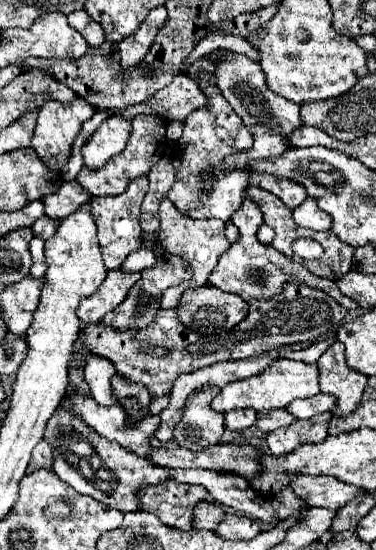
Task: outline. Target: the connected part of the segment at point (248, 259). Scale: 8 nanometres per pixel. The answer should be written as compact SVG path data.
M248 196L244 198L242 206L232 214L230 222L240 230L242 236L240 236L238 242L234 242L234 244L230 246L230 250L228 250L226 254L220 256L218 266L216 266L214 272L210 274L212 286L216 286L216 288L220 288L220 290L224 290L224 292L238 294L242 300L250 302L250 300L260 300L260 298L262 298L262 300L274 298L274 296L278 296L278 294L284 290L286 284L296 282L296 284L306 284L306 286L310 286L310 288L318 288L318 290L330 294L338 304L342 304L342 306L348 308L348 310L358 308L358 304L356 304L352 298L344 296L344 294L338 290L336 282L326 280L326 278L318 278L318 276L310 274L302 264L294 264L292 258L286 258L282 252L278 252L278 250L274 250L274 248L270 248L270 246L264 246L264 244L260 244L260 242L256 240L256 228L262 224L262 212L258 210L256 202L250 202Z

